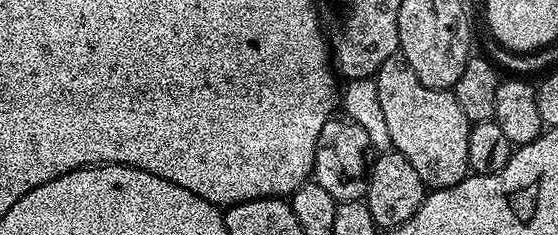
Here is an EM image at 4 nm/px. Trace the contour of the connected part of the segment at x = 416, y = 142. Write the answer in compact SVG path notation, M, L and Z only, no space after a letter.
M397 58L383 62L375 79L379 107L383 109L393 148L415 166L426 189L450 188L465 179L469 172L467 138L471 122L467 114L463 114L452 91L423 86L409 65Z

